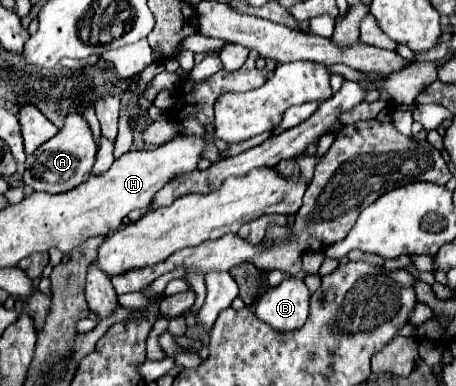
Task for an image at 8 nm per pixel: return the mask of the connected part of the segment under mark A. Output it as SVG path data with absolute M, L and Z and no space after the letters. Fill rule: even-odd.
M69 113L61 131L49 141L45 141L31 157L27 157L23 181L33 191L47 191L47 193L69 191L89 177L91 167L95 163L95 153L97 153L97 143L91 135L89 123L83 119L83 115Z

